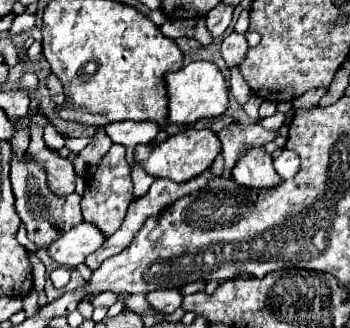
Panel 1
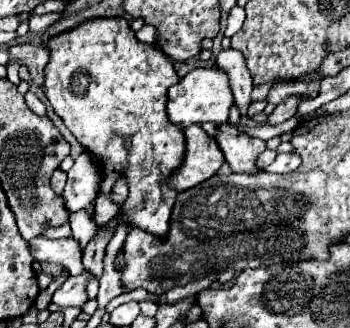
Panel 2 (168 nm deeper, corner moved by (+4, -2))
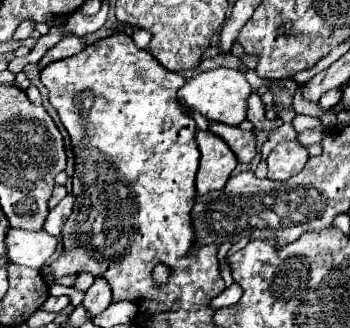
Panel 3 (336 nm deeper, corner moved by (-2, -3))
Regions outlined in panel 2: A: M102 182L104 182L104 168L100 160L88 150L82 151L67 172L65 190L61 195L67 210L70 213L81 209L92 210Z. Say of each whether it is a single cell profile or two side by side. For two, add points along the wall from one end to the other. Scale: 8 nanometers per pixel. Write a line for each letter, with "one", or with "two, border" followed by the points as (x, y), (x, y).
A: one

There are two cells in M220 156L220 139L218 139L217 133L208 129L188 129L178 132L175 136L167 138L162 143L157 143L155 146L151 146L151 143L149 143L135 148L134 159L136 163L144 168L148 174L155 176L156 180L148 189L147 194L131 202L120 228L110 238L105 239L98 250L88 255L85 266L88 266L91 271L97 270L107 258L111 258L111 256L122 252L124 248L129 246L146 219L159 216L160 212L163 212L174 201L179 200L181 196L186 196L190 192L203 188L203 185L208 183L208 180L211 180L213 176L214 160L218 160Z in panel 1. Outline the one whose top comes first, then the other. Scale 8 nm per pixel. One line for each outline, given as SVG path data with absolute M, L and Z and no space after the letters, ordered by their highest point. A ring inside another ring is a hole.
M188 129L187 131L178 132L162 143L155 146L142 144L135 148L134 159L140 167L156 178L173 180L173 182L182 184L188 180L196 179L203 173L212 170L215 163L221 156L221 142L217 133L212 130Z
M209 170L203 173L203 175L196 177L196 179L188 180L188 182L182 184L173 182L173 180L169 179L156 178L152 186L148 189L147 194L142 196L142 198L138 198L131 202L126 217L122 221L120 228L116 230L116 233L112 234L110 238L105 239L98 250L95 250L92 254L88 255L85 260L85 266L88 266L88 269L91 271L97 270L107 258L111 258L111 256L114 256L116 253L122 252L124 248L129 246L135 234L138 233L138 229L141 228L141 225L144 224L146 219L151 218L152 216L159 216L160 212L163 212L163 210L165 210L168 205L173 204L174 201L179 200L181 196L186 196L186 194L190 192L203 188L203 185L208 183L208 180L211 180L212 176L212 170Z

